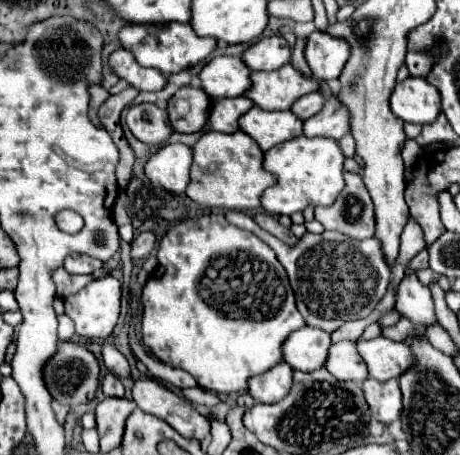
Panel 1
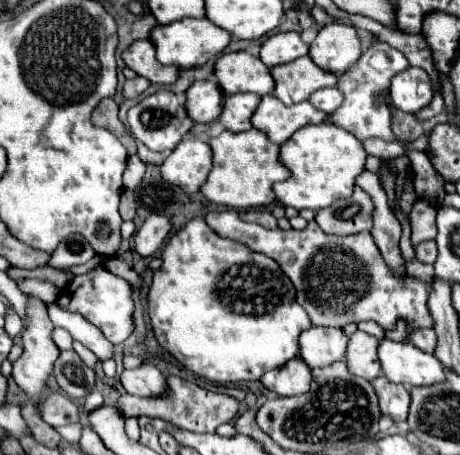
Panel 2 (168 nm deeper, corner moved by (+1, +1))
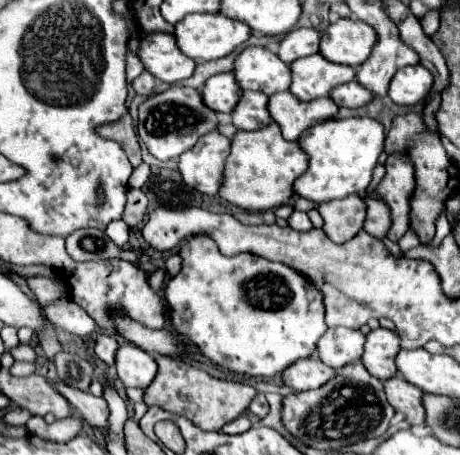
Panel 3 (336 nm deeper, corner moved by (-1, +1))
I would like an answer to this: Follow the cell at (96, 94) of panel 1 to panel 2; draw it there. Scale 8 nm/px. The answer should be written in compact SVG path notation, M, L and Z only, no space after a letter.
M104 98L94 108L94 112L92 112L92 124L114 132L114 136L118 136L118 140L126 146L128 154L136 154L136 142L134 142L132 134L128 134L126 128L122 126L122 122L118 120L118 104L114 102L114 98Z

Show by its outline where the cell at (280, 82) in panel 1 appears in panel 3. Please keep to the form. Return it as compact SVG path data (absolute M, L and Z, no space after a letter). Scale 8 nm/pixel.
M320 54L306 56L290 64L292 70L292 94L300 100L316 100L328 96L332 88L356 78L356 68L328 62Z

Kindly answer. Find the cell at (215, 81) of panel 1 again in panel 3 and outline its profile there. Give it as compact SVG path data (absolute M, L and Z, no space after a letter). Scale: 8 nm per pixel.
M250 46L236 58L234 76L242 90L256 90L272 96L290 88L290 68L270 50Z

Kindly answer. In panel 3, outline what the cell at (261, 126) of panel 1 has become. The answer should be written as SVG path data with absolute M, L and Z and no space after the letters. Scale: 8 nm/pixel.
M280 92L272 96L268 106L272 120L280 124L286 140L298 140L300 134L310 126L338 116L338 106L332 98L302 102L292 92Z

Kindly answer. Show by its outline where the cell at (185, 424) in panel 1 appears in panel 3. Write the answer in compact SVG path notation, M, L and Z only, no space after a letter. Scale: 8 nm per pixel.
M128 342L120 344L116 354L116 370L118 370L118 378L126 388L130 386L148 388L156 376L156 368L158 366L154 358L146 350Z

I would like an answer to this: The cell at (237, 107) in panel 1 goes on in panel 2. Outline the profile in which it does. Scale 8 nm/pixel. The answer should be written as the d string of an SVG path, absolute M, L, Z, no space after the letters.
M238 94L238 96L226 96L224 110L220 114L220 122L230 132L242 132L250 130L250 116L254 114L256 106L260 104L260 96L254 94Z

